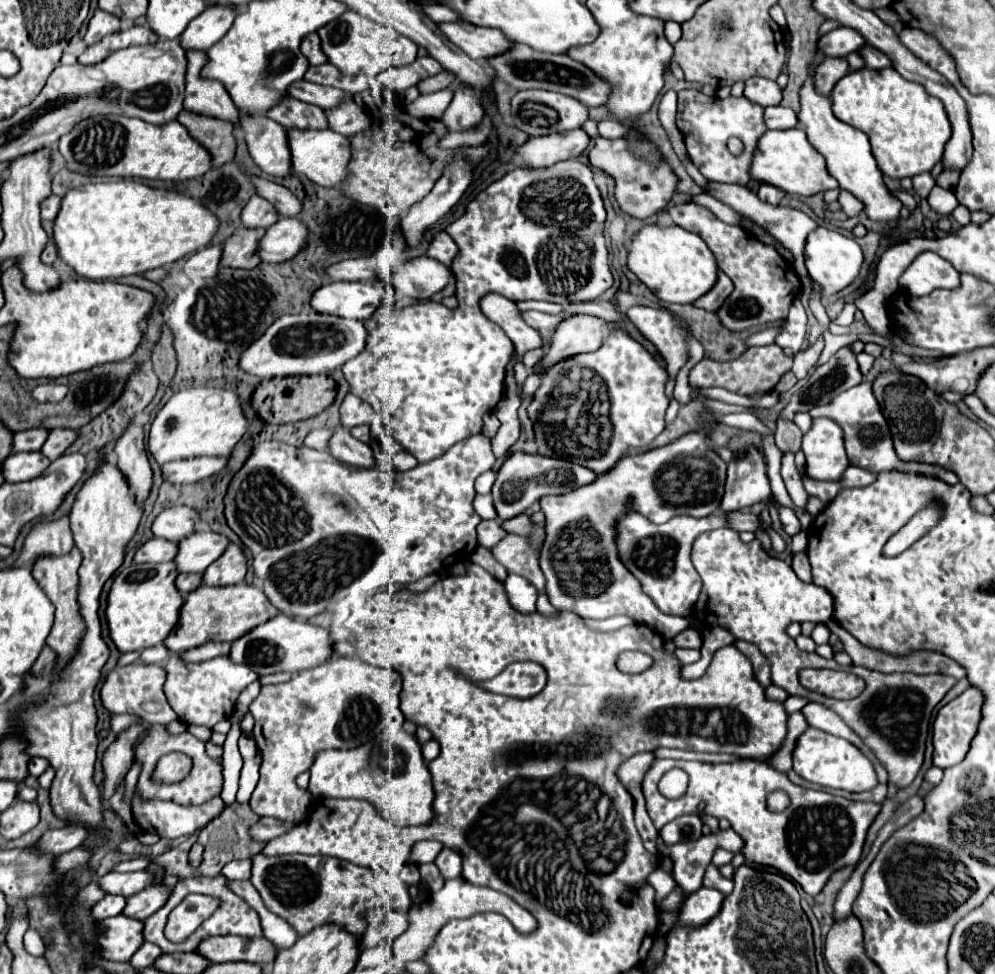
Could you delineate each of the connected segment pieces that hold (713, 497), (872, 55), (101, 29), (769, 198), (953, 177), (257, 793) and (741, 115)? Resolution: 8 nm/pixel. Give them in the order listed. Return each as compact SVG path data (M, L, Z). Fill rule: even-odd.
M704 427L700 431L688 433L680 437L678 441L640 453L640 455L628 455L624 457L610 473L600 475L592 485L578 487L576 491L570 491L560 497L542 497L540 507L546 515L546 541L540 551L540 567L546 577L548 585L548 599L558 611L572 611L580 617L590 619L606 619L612 615L628 615L636 623L648 625L650 629L658 631L666 641L674 639L680 631L686 629L686 619L664 615L652 599L642 591L638 579L622 567L616 543L614 543L614 527L618 515L624 511L626 497L632 497L632 505L638 513L648 517L654 523L666 523L674 515L692 515L692 517L706 517L710 513L716 513L720 507L720 497L724 493L724 481L726 481L726 463L706 445L706 435L710 427Z
M864 45L864 47L860 47L858 55L862 55L862 59L864 59L866 67L874 67L874 69L884 69L884 67L892 65L892 63L890 63L890 59L888 59L888 57L884 55L884 53L876 51L876 49L874 49L874 47L870 47L870 45Z
M96 11L94 17L88 23L88 33L84 35L84 43L94 45L96 41L100 41L100 37L104 37L106 33L118 33L122 27L122 21L116 15L104 13L104 11Z
M760 185L760 189L758 189L758 193L756 193L758 197L760 197L760 201L764 201L764 203L770 203L770 205L778 205L780 203L780 199L786 195L784 191L780 191L778 187L772 187L772 185Z
M942 171L940 177L936 179L936 185L944 187L944 189L952 189L958 183L958 177L960 177L958 171Z
M330 657L322 665L296 673L286 683L264 685L260 695L250 703L254 715L254 741L262 753L260 781L252 793L250 807L260 817L276 817L284 821L306 821L314 798L308 790L296 785L296 777L310 769L314 755L322 749L354 749L376 739L392 721L402 727L404 715L400 711L402 677L384 667L372 667L358 657Z
M700 89L678 91L676 125L684 135L684 143L686 143L688 155L692 157L692 163L710 181L738 183L738 185L746 185L750 181L748 167L750 167L752 151L756 149L760 135L766 131L762 113L764 113L764 107L750 103L746 97L730 95L726 99L718 99L718 97L704 95ZM732 135L742 139L744 143L744 151L740 155L732 155L726 147L726 141Z

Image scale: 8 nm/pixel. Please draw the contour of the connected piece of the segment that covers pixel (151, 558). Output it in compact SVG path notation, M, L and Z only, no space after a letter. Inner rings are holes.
M150 539L146 541L136 553L134 553L134 561L136 563L164 563L164 561L172 561L176 555L176 543L172 541L164 541L164 539Z

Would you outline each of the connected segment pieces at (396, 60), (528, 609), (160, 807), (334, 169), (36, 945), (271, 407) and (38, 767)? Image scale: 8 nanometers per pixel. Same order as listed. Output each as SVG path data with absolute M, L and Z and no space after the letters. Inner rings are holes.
M348 11L340 19L324 25L318 35L322 39L322 51L328 57L328 63L332 63L344 75L374 77L390 67L402 67L416 61L418 45L414 41L400 35L392 27L378 25L354 11Z
M508 575L504 579L504 589L508 593L510 605L516 611L524 615L536 613L536 589L526 579L522 579L520 575Z
M136 795L132 799L132 815L142 831L152 831L158 837L176 839L182 835L194 835L204 825L208 825L216 815L220 815L224 803L214 797L200 807L184 807L172 801L140 801Z
M290 131L288 143L292 151L292 169L306 175L310 181L322 187L340 187L348 179L348 161L352 159L348 137L326 131Z
M28 929L28 933L24 935L24 947L28 953L32 953L36 957L44 955L44 943L42 943L40 933L36 933L36 929Z
M308 375L308 377L274 377L270 381L262 381L256 385L250 405L256 415L270 425L294 423L302 419L310 419L322 413L336 397L336 383L330 375ZM294 393L294 395L288 395Z
M32 757L30 759L30 765L28 765L30 775L34 775L34 777L40 777L48 767L50 767L48 759L42 759L42 757Z

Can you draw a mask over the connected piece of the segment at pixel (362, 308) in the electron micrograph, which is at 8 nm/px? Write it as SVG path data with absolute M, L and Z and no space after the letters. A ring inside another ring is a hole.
M328 283L314 291L308 305L316 313L348 317L348 319L366 319L378 307L386 291L392 291L390 285L370 283Z

